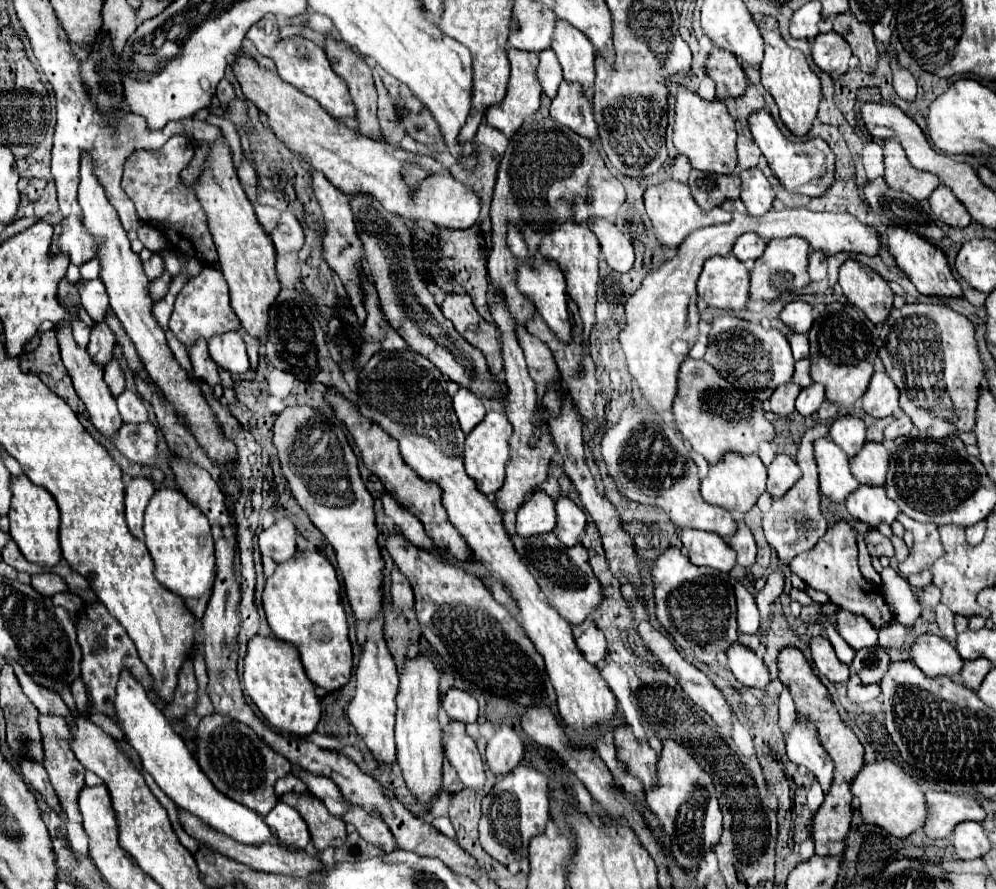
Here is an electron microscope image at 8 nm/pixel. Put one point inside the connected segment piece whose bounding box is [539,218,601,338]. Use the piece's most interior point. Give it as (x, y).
(574, 246)

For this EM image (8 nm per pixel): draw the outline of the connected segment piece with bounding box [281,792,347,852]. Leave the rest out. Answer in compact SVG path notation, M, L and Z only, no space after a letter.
M309 792L303 794L283 794L281 800L289 806L293 806L307 822L309 832L311 832L311 842L313 846L323 852L327 846L341 846L347 838L345 832L345 822L333 814L329 814L329 810L325 810L325 804L321 800L317 800L315 796L311 796Z

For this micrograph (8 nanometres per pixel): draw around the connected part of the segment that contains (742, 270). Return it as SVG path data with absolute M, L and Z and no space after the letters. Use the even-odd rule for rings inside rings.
M733 254L713 256L703 264L697 292L707 306L741 312L749 302L749 272Z

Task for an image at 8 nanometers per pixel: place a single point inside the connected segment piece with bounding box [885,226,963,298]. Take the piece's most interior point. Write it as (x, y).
(926, 266)

